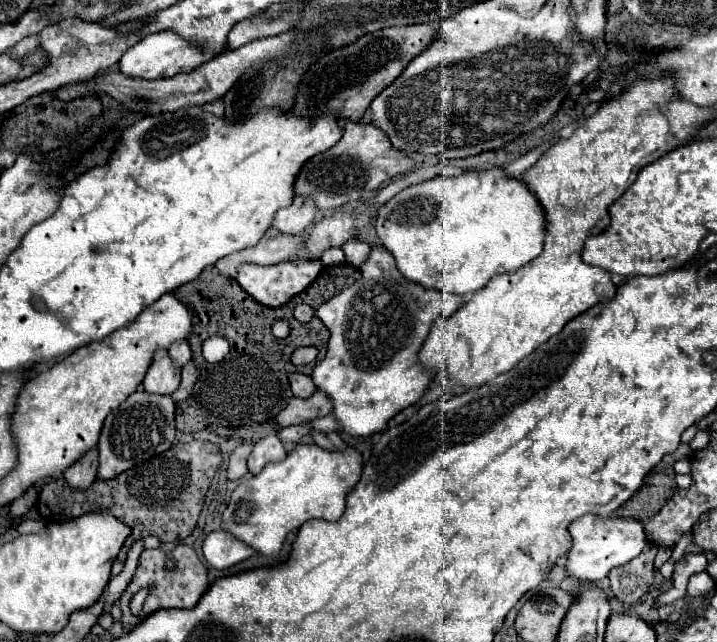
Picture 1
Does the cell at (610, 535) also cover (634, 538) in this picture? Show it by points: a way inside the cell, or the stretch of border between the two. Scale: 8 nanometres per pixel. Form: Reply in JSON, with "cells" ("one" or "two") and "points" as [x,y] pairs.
{"cells":"one","points":[[629,545]]}

